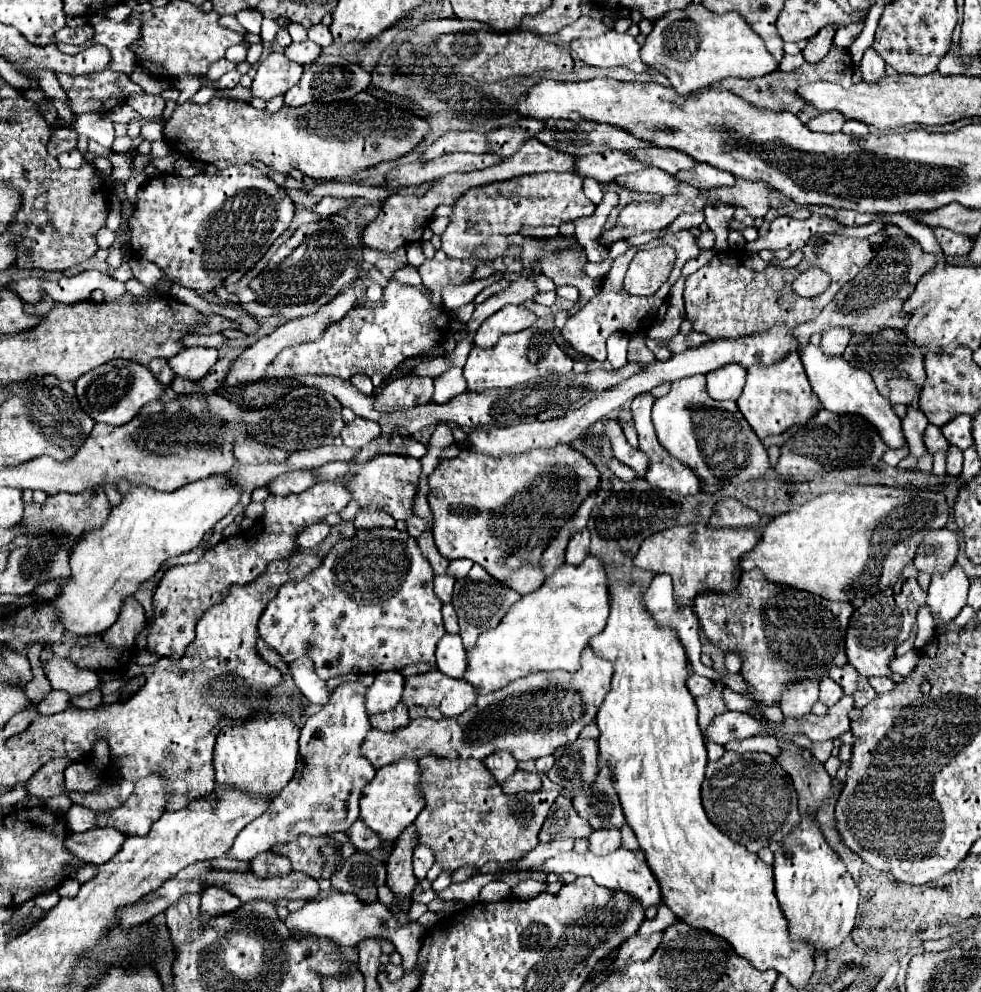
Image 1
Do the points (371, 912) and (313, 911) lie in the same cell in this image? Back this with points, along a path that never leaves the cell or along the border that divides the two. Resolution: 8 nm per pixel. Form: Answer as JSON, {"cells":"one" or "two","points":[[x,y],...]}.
{"cells":"one","points":[[342,912]]}

